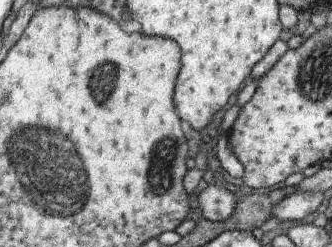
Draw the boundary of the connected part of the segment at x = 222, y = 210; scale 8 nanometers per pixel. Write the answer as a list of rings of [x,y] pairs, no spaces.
[[[209,186],[199,194],[200,209],[206,220],[210,222],[222,222],[226,220],[236,208],[239,196],[223,186]]]

